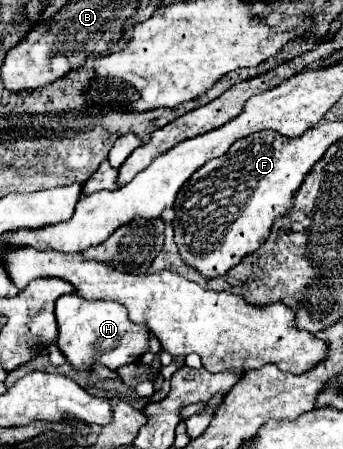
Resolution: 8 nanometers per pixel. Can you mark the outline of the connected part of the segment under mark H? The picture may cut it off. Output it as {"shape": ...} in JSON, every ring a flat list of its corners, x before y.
{"shape":[[62,295,56,301,56,319,58,319,58,329,60,329,56,345,66,355,66,359,70,361,70,365,76,371,88,371,94,363,102,363,108,369,116,371,122,365,140,361,140,357,150,349,150,331,148,331,148,327,132,323,128,319,126,309,116,301,88,301,88,299,82,299,78,295]]}

